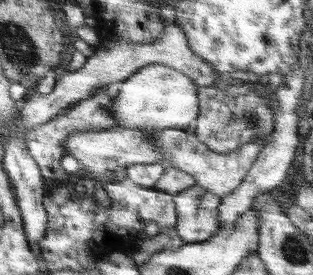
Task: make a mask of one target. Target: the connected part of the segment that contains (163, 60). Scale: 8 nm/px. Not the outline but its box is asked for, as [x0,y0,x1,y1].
[17,25,222,133]

